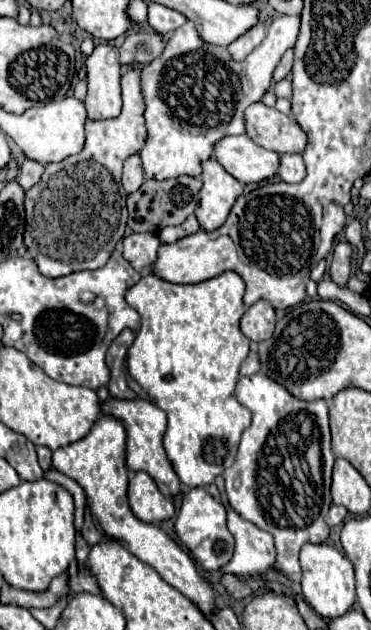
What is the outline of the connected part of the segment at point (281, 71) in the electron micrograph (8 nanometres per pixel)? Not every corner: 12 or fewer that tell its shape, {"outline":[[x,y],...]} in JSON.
{"outline":[[293,49],[279,61],[273,81],[285,79],[293,65]]}

